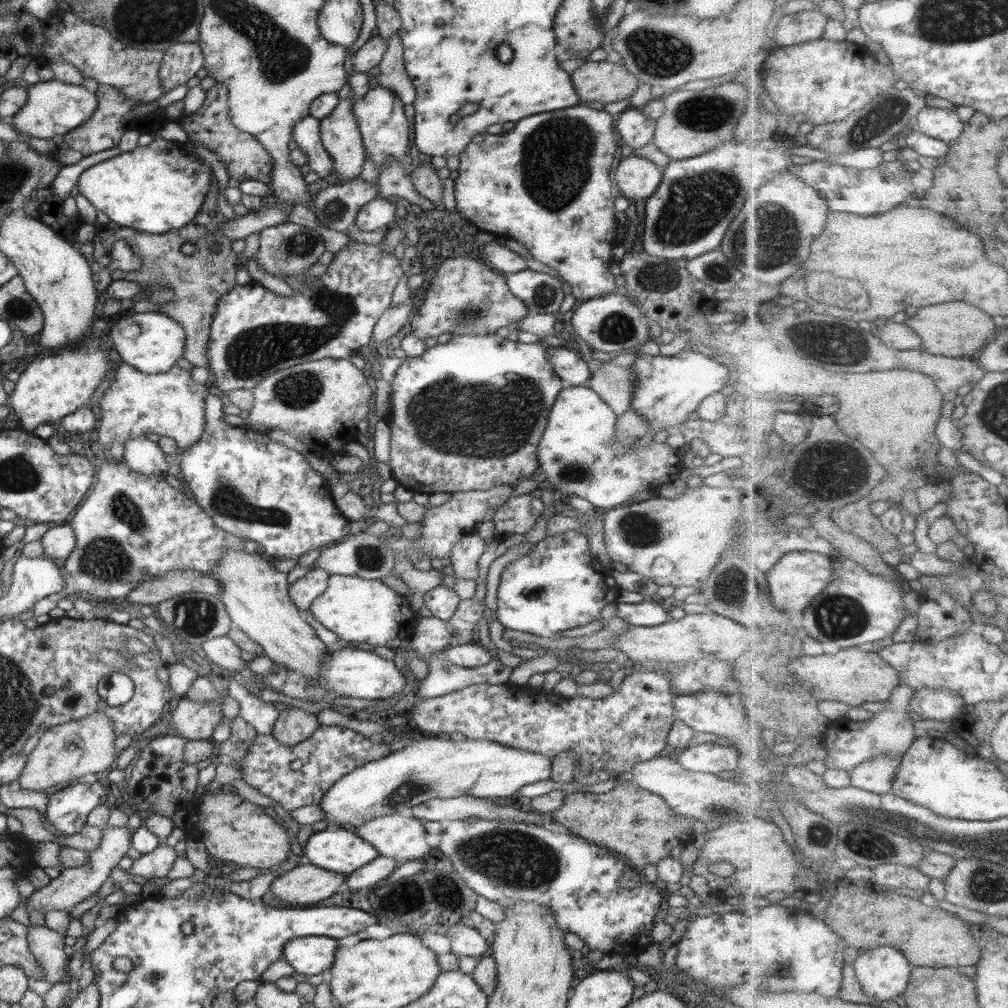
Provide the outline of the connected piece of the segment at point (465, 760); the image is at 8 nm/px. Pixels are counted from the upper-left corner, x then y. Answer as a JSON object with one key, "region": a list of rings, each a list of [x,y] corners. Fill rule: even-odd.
{"region":[[[425,735],[419,740],[412,741],[400,751],[363,764],[337,780],[324,793],[324,798],[318,807],[328,820],[328,828],[343,828],[340,824],[353,824],[359,827],[367,820],[399,812],[404,807],[418,806],[430,798],[458,798],[468,795],[488,800],[498,798],[513,800],[521,786],[550,778],[551,761],[552,758],[546,758],[538,752],[524,752],[489,740],[454,741],[448,737]]]}

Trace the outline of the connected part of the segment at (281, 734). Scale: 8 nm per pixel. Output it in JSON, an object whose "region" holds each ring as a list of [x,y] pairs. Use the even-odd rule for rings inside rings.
{"region":[[[279,707],[279,710],[271,735],[284,746],[294,746],[306,740],[321,725],[316,714],[306,713],[297,707]]]}

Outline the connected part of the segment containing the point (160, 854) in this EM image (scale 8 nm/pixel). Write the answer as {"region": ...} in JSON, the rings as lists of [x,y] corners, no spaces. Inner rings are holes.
{"region":[[[161,843],[154,852],[136,859],[128,872],[144,878],[164,878],[172,870],[176,857],[175,847]]]}

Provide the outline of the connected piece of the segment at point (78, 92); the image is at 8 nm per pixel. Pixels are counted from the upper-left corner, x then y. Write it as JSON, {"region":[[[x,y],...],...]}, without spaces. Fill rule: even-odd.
{"region":[[[58,80],[32,84],[27,89],[28,100],[16,116],[9,119],[20,134],[36,138],[57,138],[86,123],[96,112],[98,102],[95,92],[84,86],[73,86]]]}

